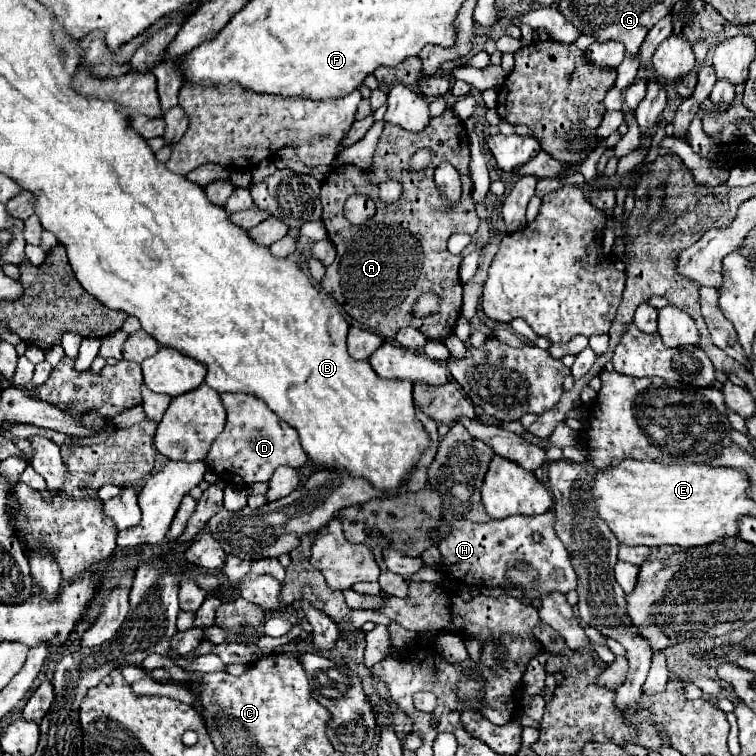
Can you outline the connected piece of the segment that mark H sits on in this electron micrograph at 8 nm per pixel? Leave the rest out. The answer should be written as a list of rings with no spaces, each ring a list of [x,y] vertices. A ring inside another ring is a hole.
[[[546,512],[542,516],[510,516],[504,520],[490,520],[486,524],[476,524],[468,520],[452,522],[450,534],[440,542],[438,550],[442,554],[444,570],[464,584],[472,588],[494,588],[508,586],[506,570],[516,564],[528,564],[538,572],[532,590],[526,590],[526,596],[540,598],[550,594],[552,590],[560,590],[568,594],[576,588],[576,574],[570,566],[570,556],[562,546],[560,538],[554,534],[554,512]],[[538,532],[542,536],[540,542],[532,540],[532,534]]]

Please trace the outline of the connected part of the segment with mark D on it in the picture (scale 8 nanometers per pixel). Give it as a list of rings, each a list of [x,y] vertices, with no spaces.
[[[222,394],[220,396],[228,420],[224,432],[214,440],[206,464],[220,476],[222,482],[248,488],[252,482],[266,482],[280,464],[304,466],[308,456],[300,446],[300,436],[282,418],[278,418],[264,400],[250,394]]]

